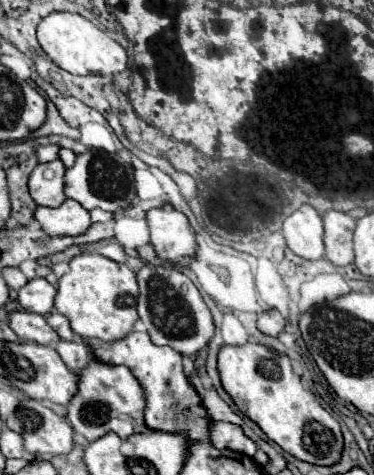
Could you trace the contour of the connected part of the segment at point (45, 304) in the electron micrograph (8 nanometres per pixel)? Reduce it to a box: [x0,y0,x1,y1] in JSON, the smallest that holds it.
[18,278,56,316]

